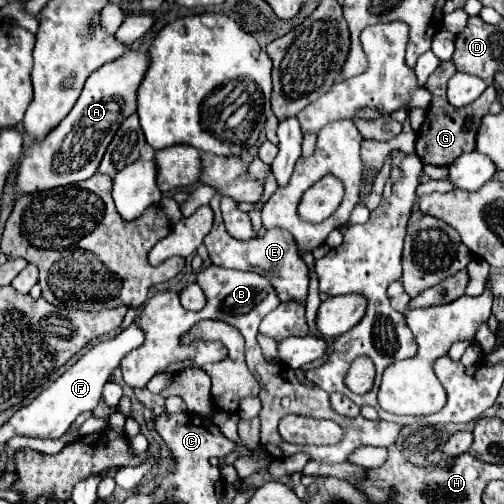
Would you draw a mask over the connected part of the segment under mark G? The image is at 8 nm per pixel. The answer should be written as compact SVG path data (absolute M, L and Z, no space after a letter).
M452 61L441 62L437 70L429 76L425 88L431 92L431 104L427 108L427 120L419 128L417 134L417 156L423 164L453 164L463 152L475 150L475 136L481 126L481 118L489 114L489 106L495 100L495 88L489 86L475 102L473 106L463 106L463 108L453 108L447 102L447 83L457 72Z

